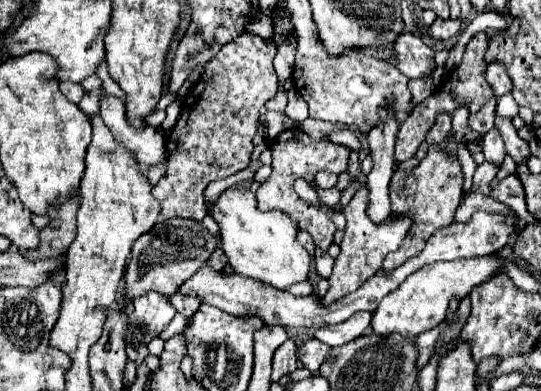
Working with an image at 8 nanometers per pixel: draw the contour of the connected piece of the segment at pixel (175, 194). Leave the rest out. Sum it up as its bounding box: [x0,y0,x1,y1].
[152,33,278,221]

